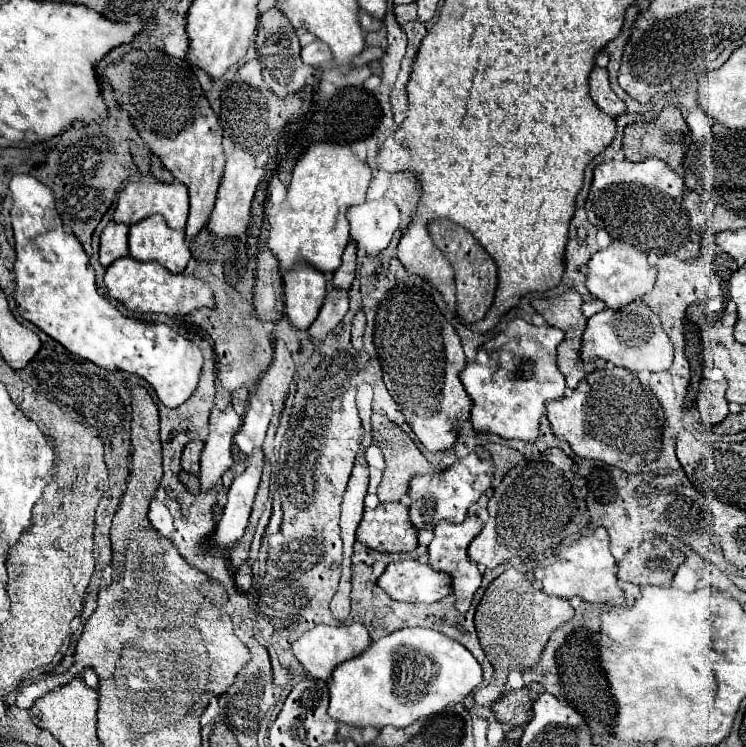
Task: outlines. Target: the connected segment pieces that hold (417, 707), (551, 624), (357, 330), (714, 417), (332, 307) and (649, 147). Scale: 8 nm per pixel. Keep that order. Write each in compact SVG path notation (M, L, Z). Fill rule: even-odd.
M402 628L372 642L366 648L366 652L362 652L362 656L346 660L334 670L328 682L330 690L328 716L334 718L336 722L356 728L366 726L406 728L416 720L424 720L432 714L442 712L450 704L462 702L480 682L482 682L482 668L478 660L470 654L470 650L466 650L460 642L430 628Z
M508 568L486 588L484 598L476 608L476 630L482 650L492 662L496 674L500 672L506 674L512 670L534 666L550 634L558 626L566 624L572 616L574 616L574 608L570 606L568 600L536 590L532 582L526 578L526 574Z
M358 310L354 316L354 324L352 324L352 340L362 340L364 326L366 326L366 314L364 310Z
M726 380L702 384L698 394L698 410L704 424L718 424L730 414L726 402Z
M328 290L318 318L308 328L310 338L324 340L336 328L336 324L344 318L346 312L348 312L348 292L346 290Z
M666 106L656 120L652 120L652 122L636 122L636 124L626 126L624 128L622 150L624 150L626 160L630 160L630 162L642 162L642 160L654 156L654 158L664 160L672 170L680 172L684 154L686 154L686 150L690 146L690 140L692 140L692 132L690 132L688 124L684 122L680 110L674 108L674 106Z

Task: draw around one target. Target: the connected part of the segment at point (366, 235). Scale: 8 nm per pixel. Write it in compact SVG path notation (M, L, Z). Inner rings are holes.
M368 200L360 206L352 206L346 212L350 222L350 238L368 256L380 254L392 240L400 224L400 212L394 202Z

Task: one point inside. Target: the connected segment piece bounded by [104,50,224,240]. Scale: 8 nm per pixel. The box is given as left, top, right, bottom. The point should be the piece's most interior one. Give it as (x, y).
(161, 94)

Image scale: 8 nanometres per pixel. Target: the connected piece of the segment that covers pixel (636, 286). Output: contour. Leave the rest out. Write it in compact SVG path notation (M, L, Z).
M614 240L608 248L596 252L588 262L586 288L594 298L602 300L610 308L620 308L642 298L654 288L654 282L656 282L656 268L648 264L644 252L636 250L632 244L626 242Z

